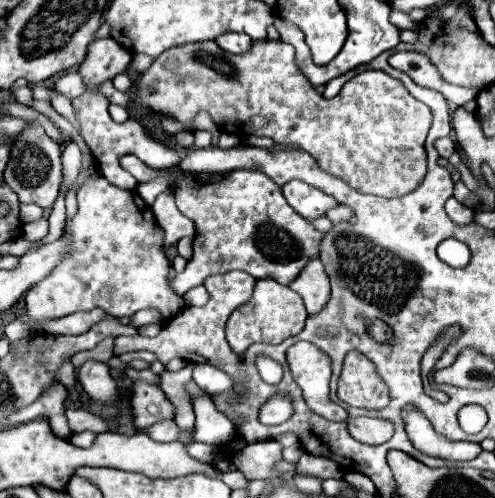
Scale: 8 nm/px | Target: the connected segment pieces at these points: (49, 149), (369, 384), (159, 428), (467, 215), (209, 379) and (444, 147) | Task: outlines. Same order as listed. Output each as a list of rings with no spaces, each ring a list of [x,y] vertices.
[[[30,124],[20,138],[14,142],[12,146],[12,156],[10,156],[10,164],[4,172],[4,180],[6,184],[18,194],[20,202],[24,204],[38,204],[44,210],[50,210],[56,196],[58,196],[58,188],[62,182],[62,162],[60,162],[60,146],[58,142],[54,142],[52,138],[46,136],[44,128],[40,128],[38,124]]]
[[[352,350],[344,360],[338,398],[350,406],[368,410],[380,410],[390,404],[386,382],[378,376],[372,360],[358,350]]]
[[[164,420],[164,422],[158,422],[154,426],[150,426],[148,430],[144,430],[150,438],[154,440],[180,440],[184,444],[192,442],[192,432],[180,432],[180,428],[176,426],[176,422],[170,422],[170,420]]]
[[[454,196],[448,198],[448,202],[446,202],[446,214],[448,214],[450,220],[452,220],[454,224],[458,224],[458,226],[470,224],[472,218],[474,218],[474,212],[472,212],[470,208],[466,208],[464,204],[460,204],[458,200],[454,200]]]
[[[206,362],[194,364],[194,376],[192,378],[208,394],[220,394],[220,392],[234,388],[234,380],[226,372],[218,370],[218,368],[214,368],[212,364],[206,364]]]
[[[438,138],[438,140],[434,142],[434,148],[438,150],[440,156],[448,158],[448,156],[454,152],[454,142],[452,142],[450,138]]]

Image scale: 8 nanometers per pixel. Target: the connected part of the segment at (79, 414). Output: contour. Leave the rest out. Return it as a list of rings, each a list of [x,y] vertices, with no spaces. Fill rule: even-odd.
[[[68,410],[68,424],[72,434],[78,434],[82,430],[92,430],[92,432],[108,432],[108,424],[100,420],[98,416],[92,416],[86,410]]]

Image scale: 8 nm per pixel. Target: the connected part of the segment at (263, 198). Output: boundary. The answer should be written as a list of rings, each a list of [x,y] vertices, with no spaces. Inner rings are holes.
[[[234,170],[234,172],[230,172],[230,174],[216,174],[216,176],[214,176],[214,174],[184,174],[180,180],[176,180],[176,182],[170,186],[170,190],[172,190],[174,196],[176,196],[178,210],[180,210],[184,216],[188,216],[188,218],[192,218],[192,220],[196,222],[194,254],[192,254],[192,258],[188,260],[184,272],[176,274],[176,278],[172,280],[172,288],[174,288],[174,292],[178,292],[180,296],[184,296],[190,288],[204,284],[204,280],[206,280],[208,276],[214,276],[214,274],[226,274],[226,272],[230,272],[230,270],[242,270],[242,272],[248,272],[248,274],[252,274],[252,276],[258,278],[258,280],[260,280],[260,278],[272,278],[272,280],[276,280],[276,282],[288,286],[290,282],[294,282],[294,280],[298,278],[298,272],[302,272],[302,268],[304,268],[312,258],[318,258],[318,256],[320,256],[320,240],[322,240],[324,232],[316,230],[306,218],[302,218],[300,214],[296,214],[296,212],[290,208],[290,204],[286,202],[286,198],[282,196],[282,190],[280,190],[280,188],[278,188],[278,186],[264,174],[264,172],[260,172],[260,170]]]

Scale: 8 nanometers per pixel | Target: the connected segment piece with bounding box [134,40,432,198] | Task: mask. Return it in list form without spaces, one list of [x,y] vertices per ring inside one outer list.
[[[260,40],[260,42],[254,42],[252,44],[252,50],[246,52],[246,54],[228,54],[228,52],[222,52],[222,48],[218,48],[216,42],[196,42],[196,44],[184,44],[184,46],[176,46],[176,48],[170,48],[166,52],[162,52],[148,70],[144,70],[138,80],[136,80],[136,98],[134,98],[134,104],[138,108],[144,108],[144,110],[152,110],[156,114],[162,114],[162,116],[168,116],[168,118],[174,118],[182,124],[192,124],[192,120],[196,118],[198,112],[208,112],[212,122],[216,126],[222,128],[222,132],[228,132],[228,134],[238,134],[240,138],[248,138],[248,136],[268,136],[272,138],[276,144],[280,146],[286,146],[286,148],[300,148],[300,150],[306,150],[310,156],[314,156],[314,160],[318,162],[318,166],[324,170],[324,172],[330,172],[332,176],[338,176],[342,178],[344,182],[348,182],[352,188],[364,192],[364,194],[378,194],[378,196],[386,196],[386,198],[392,198],[392,196],[402,196],[402,194],[408,194],[412,190],[416,189],[416,186],[422,182],[424,174],[426,174],[426,152],[424,152],[424,143],[426,136],[428,136],[428,130],[430,130],[430,108],[426,108],[426,104],[414,100],[406,88],[402,88],[402,84],[388,76],[386,72],[382,70],[364,70],[360,74],[356,74],[352,80],[348,80],[344,84],[344,88],[330,100],[326,100],[322,94],[318,94],[314,90],[314,86],[306,80],[306,76],[302,74],[302,70],[296,66],[294,62],[294,48],[282,40]]]

